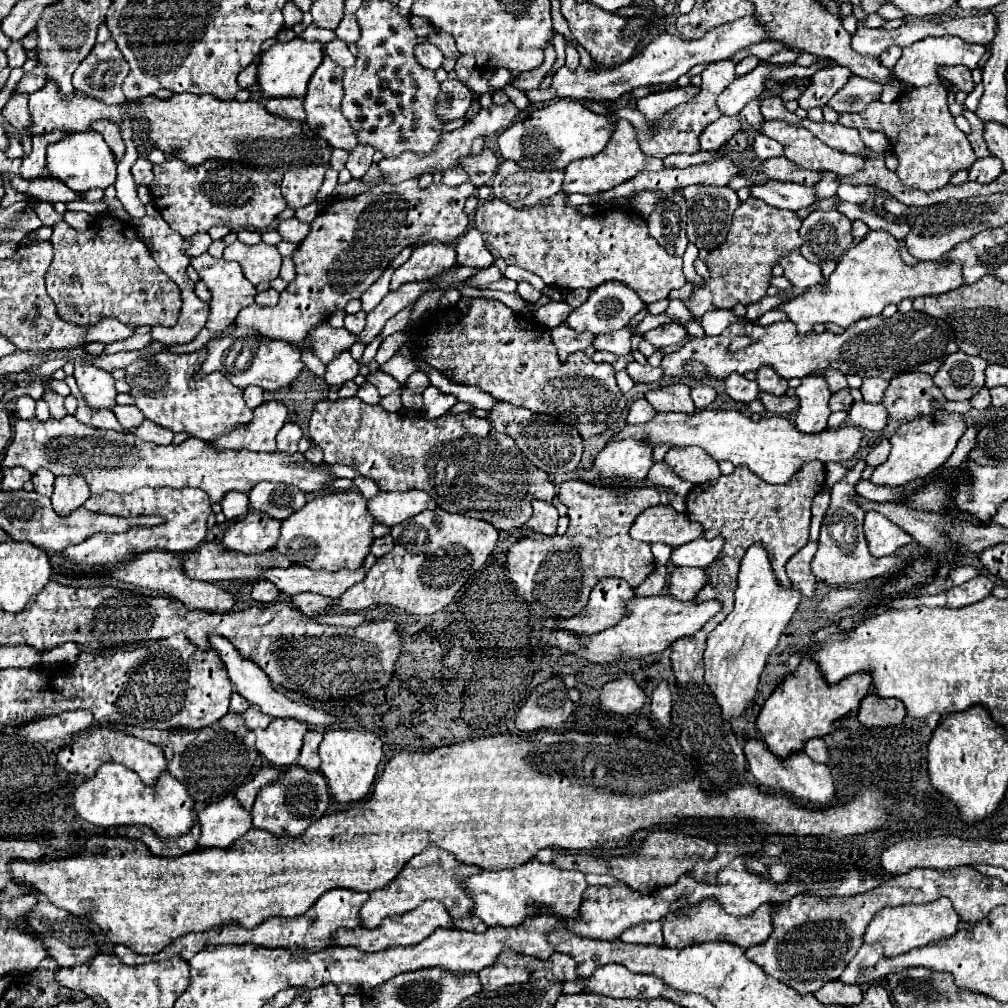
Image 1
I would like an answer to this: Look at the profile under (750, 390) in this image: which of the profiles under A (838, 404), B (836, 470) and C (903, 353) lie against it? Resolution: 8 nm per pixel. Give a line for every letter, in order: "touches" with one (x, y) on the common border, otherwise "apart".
A: apart
B: apart
C: touches (731, 373)

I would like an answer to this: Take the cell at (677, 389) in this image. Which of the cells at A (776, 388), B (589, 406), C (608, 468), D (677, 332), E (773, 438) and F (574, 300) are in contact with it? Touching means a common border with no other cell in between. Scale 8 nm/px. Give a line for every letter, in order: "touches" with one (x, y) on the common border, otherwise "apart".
A: apart
B: apart
C: apart
D: apart
E: touches (677, 412)
F: apart

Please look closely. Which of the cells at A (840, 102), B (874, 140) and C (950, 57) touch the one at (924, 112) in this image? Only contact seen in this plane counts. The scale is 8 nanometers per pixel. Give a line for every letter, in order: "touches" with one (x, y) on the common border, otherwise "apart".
A: touches (861, 111)
B: touches (880, 131)
C: touches (927, 86)

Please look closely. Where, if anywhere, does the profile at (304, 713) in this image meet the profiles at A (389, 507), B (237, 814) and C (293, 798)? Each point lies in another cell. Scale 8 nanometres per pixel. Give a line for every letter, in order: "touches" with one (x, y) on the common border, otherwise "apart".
A: apart
B: apart
C: apart

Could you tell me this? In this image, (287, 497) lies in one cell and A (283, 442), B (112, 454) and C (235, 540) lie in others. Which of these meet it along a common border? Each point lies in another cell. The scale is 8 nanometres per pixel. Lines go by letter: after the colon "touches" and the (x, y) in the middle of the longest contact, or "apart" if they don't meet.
A: apart
B: touches (280, 482)
C: touches (266, 514)

